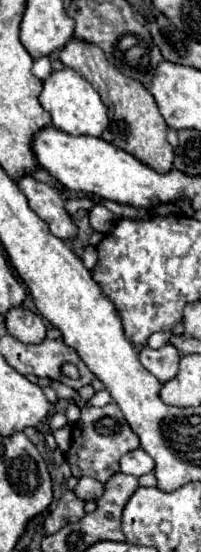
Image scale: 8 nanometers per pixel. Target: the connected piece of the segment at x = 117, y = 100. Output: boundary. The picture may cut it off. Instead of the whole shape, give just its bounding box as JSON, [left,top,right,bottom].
[60,39,174,173]

